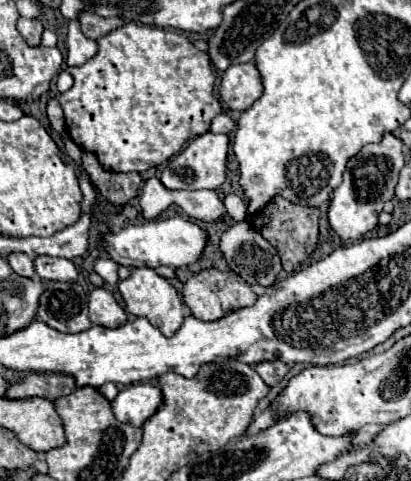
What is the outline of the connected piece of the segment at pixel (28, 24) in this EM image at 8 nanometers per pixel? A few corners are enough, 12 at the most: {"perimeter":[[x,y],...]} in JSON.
{"perimeter":[[18,20],[18,30],[30,46],[40,44],[44,26],[40,20]]}

